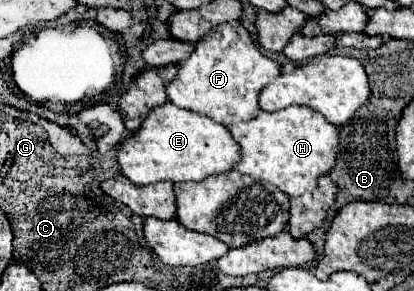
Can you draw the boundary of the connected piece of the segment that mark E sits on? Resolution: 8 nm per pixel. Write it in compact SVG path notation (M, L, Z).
M165 103L161 107L155 107L147 115L137 133L121 141L117 159L121 165L121 173L137 185L157 181L197 183L207 179L209 175L231 171L241 161L241 149L227 127L199 113L181 109L173 103Z

